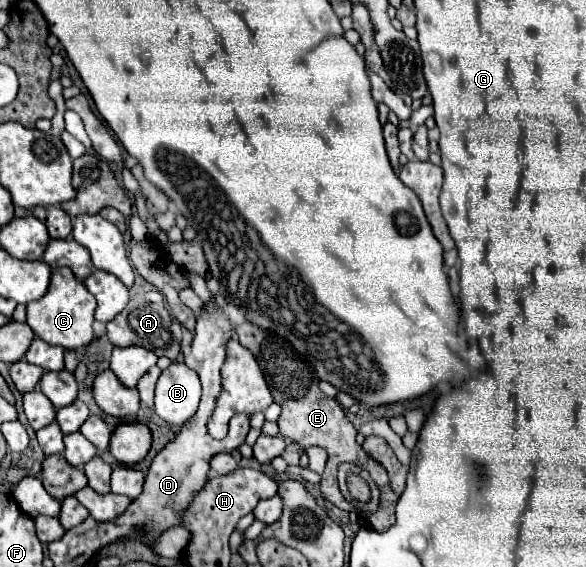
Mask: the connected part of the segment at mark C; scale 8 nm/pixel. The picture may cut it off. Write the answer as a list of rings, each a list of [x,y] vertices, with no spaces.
[[[59,267],[53,269],[47,293],[39,301],[27,303],[27,325],[37,337],[51,345],[59,345],[63,349],[81,349],[93,341],[93,311],[95,297],[91,297],[85,285],[75,279],[71,269]]]

